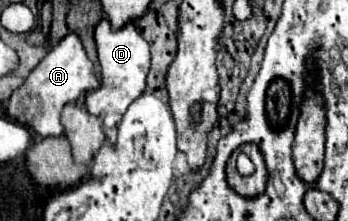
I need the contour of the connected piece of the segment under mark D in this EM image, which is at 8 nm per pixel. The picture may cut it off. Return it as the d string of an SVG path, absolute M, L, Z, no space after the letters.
M102 20L96 26L94 38L96 38L98 58L102 66L102 82L100 82L100 88L86 94L86 108L90 114L104 118L106 140L110 144L116 144L118 124L124 112L146 88L146 76L150 70L150 50L148 50L148 42L140 36L134 24L126 24L120 30L112 30L108 20Z

